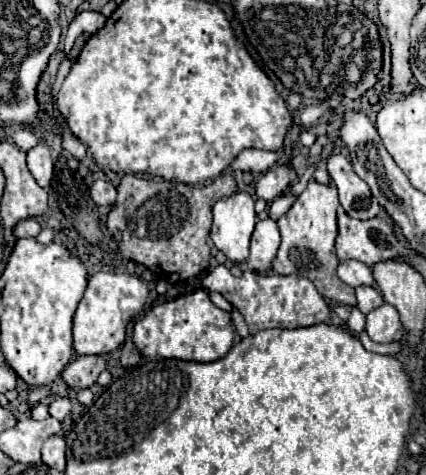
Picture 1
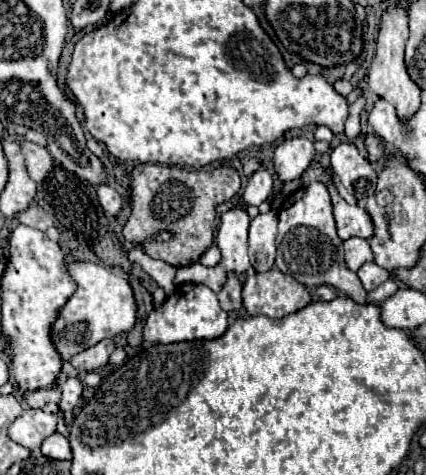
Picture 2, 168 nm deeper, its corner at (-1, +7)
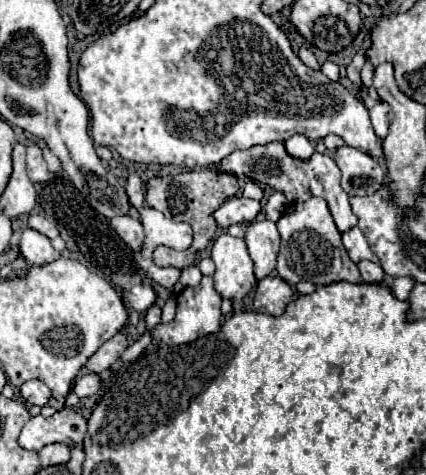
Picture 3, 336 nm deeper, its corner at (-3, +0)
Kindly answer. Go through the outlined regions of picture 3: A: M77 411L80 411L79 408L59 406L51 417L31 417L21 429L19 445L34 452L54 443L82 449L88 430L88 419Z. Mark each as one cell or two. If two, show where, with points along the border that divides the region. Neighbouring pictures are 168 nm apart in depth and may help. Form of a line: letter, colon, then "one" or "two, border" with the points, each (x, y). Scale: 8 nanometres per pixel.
A: one

